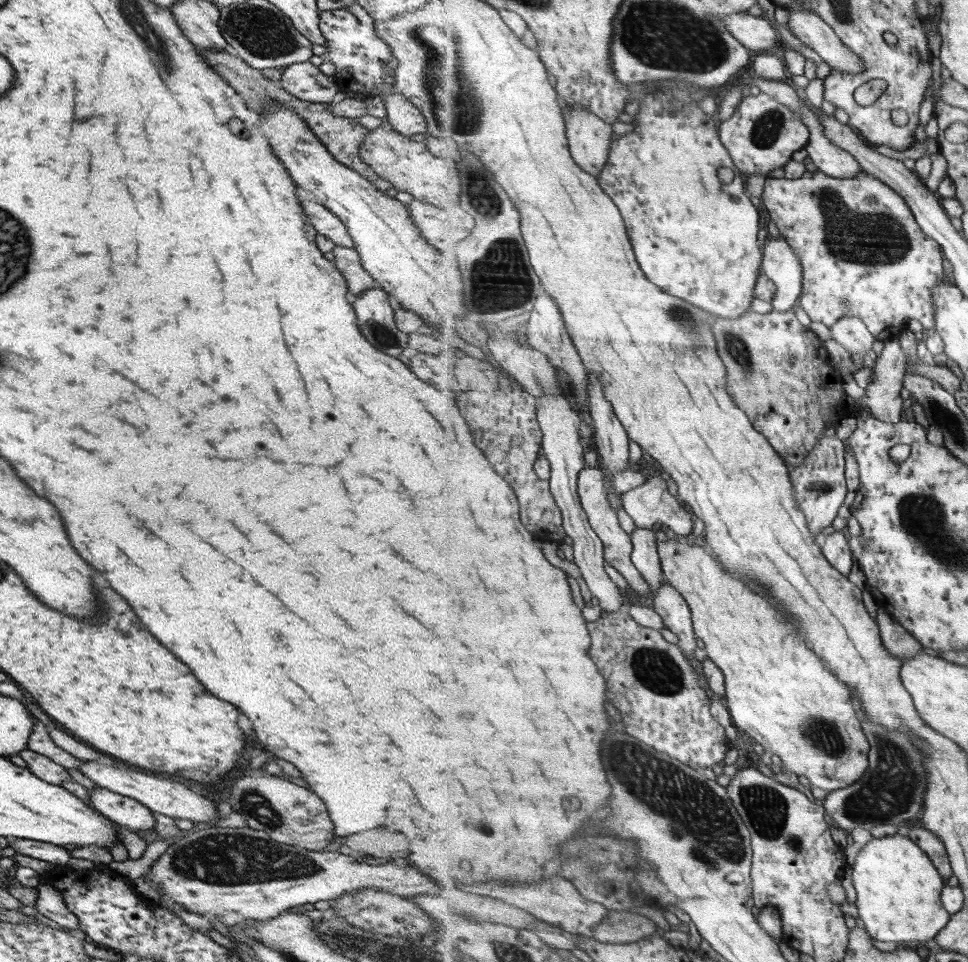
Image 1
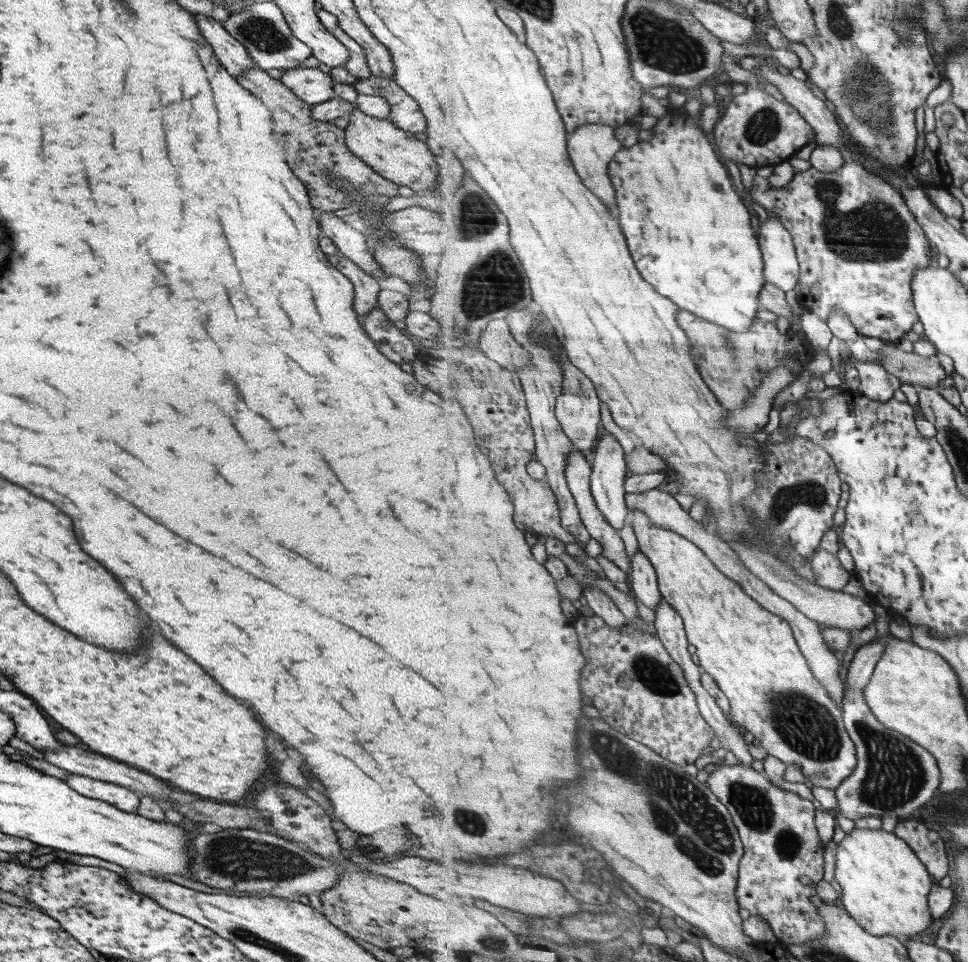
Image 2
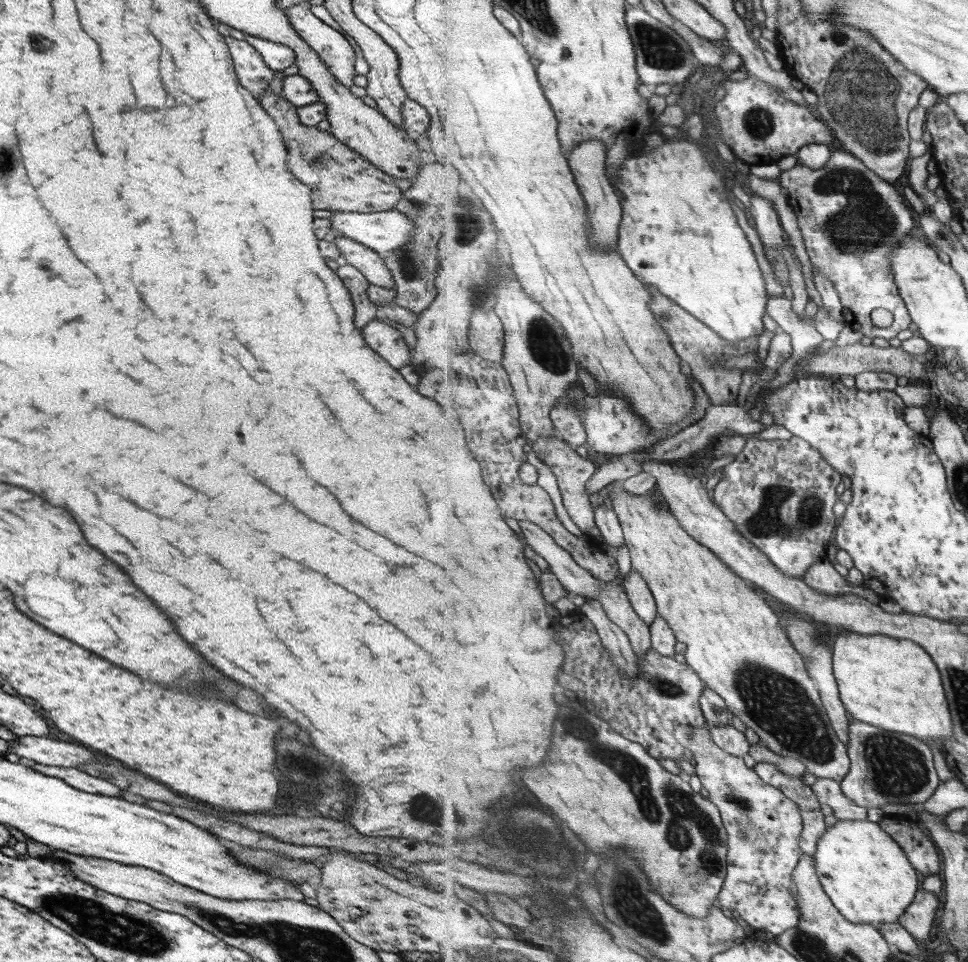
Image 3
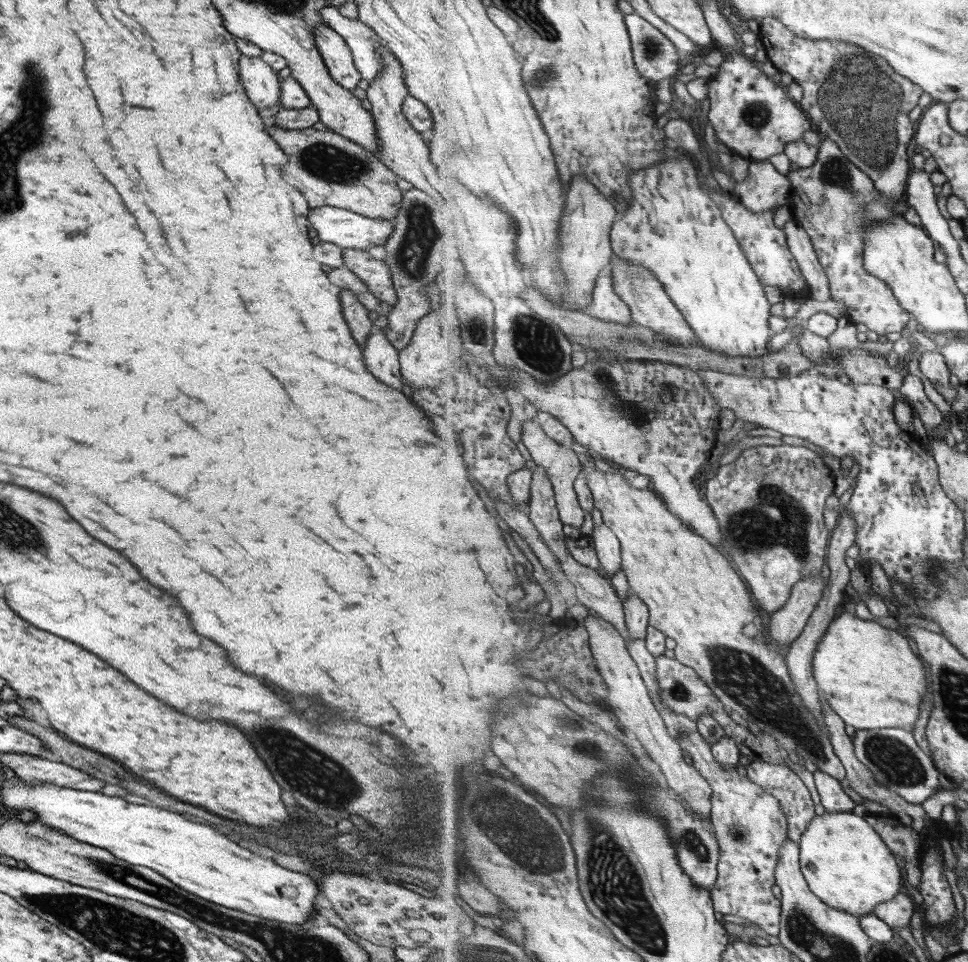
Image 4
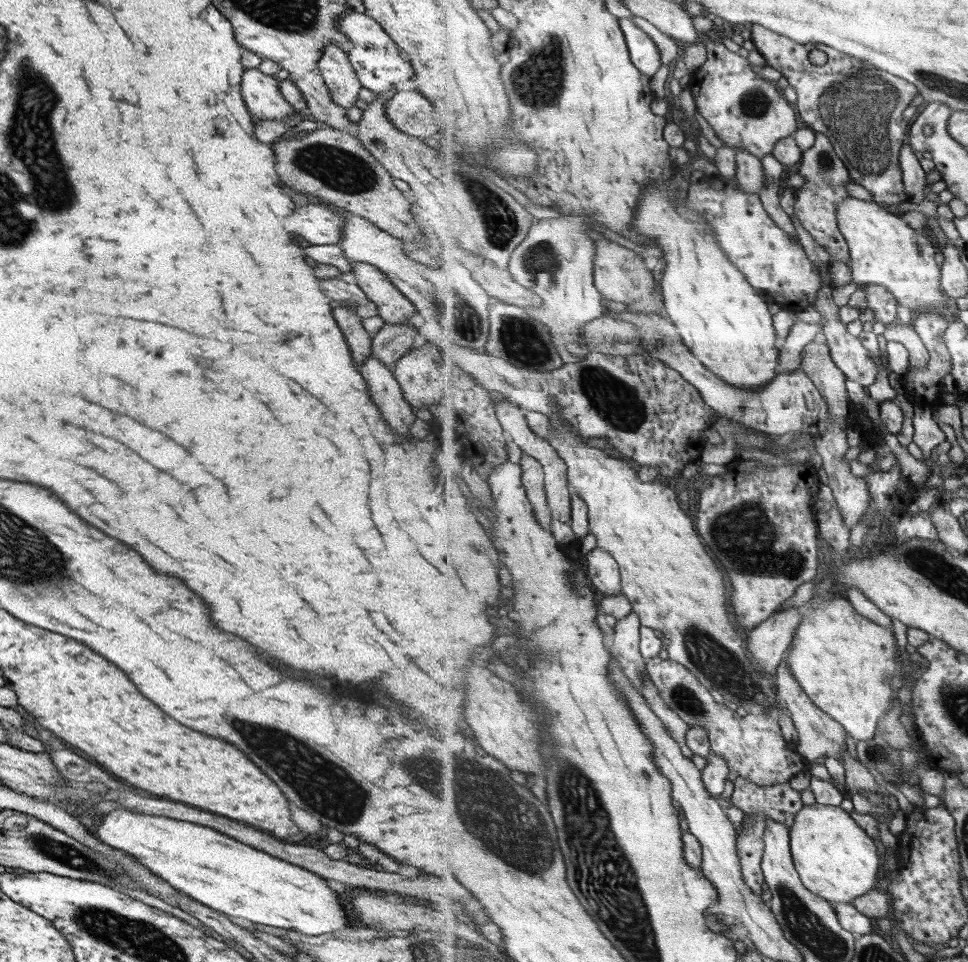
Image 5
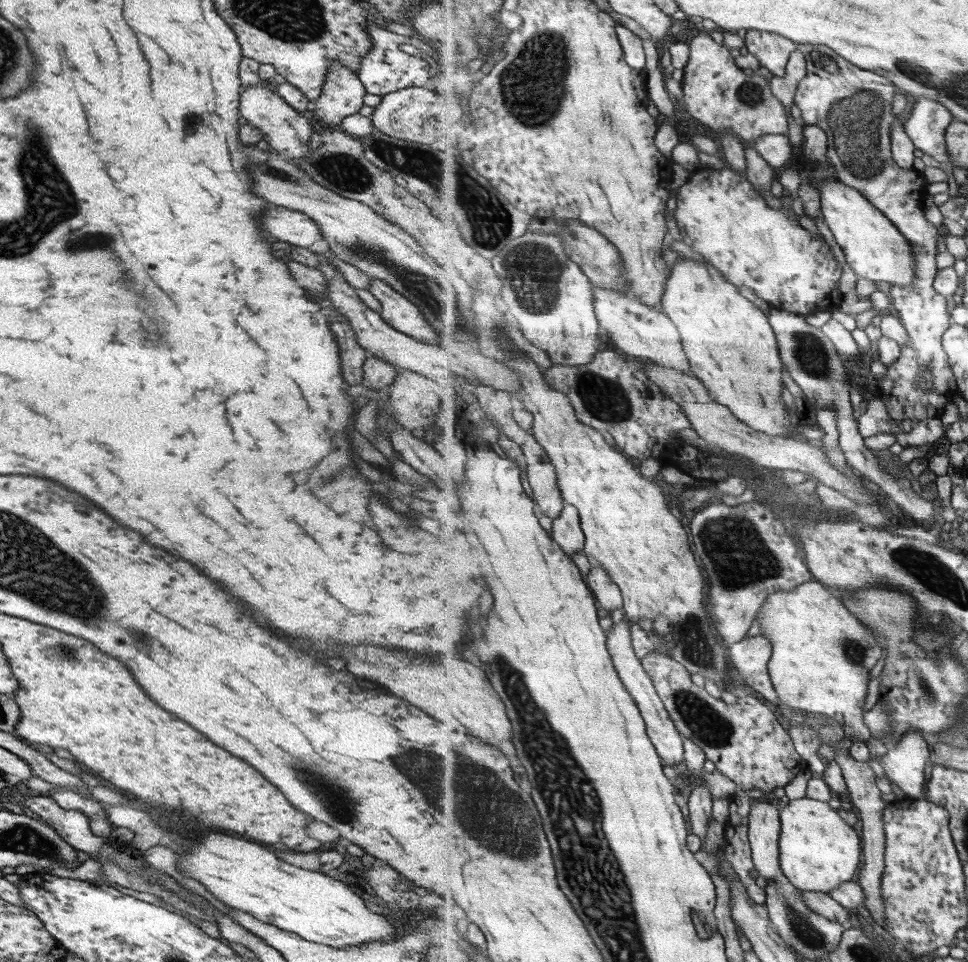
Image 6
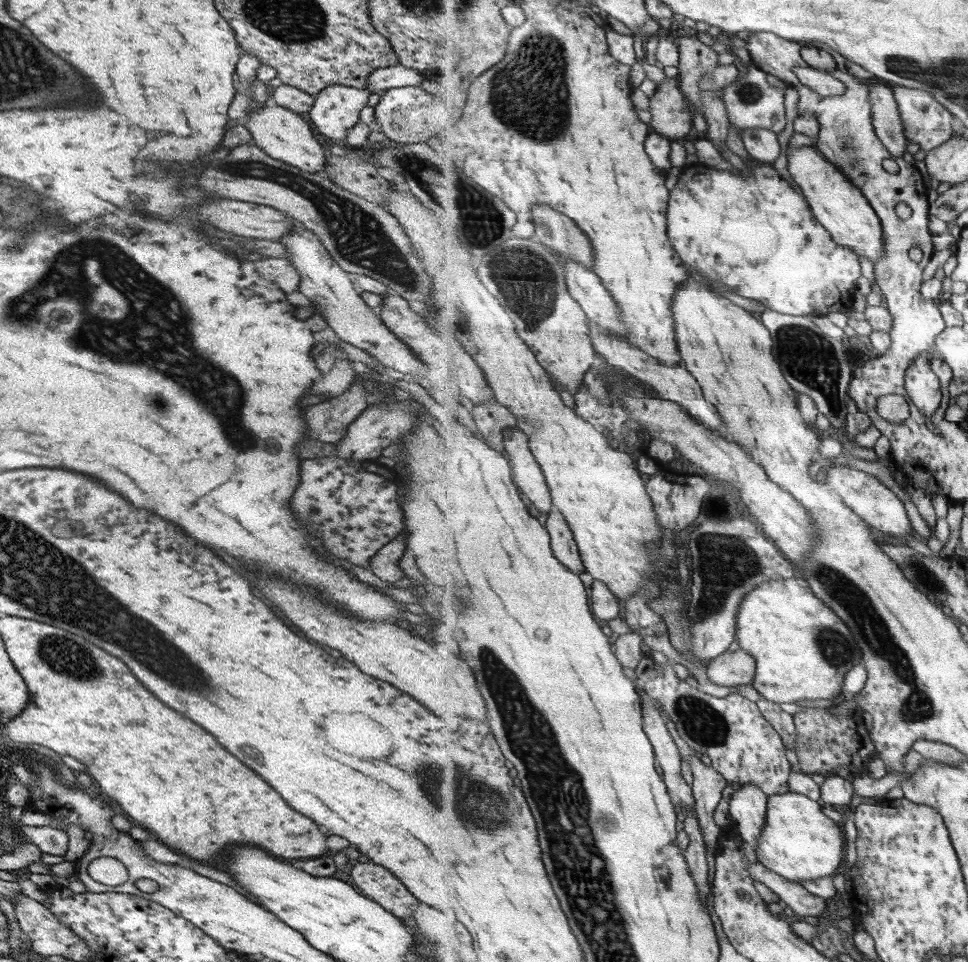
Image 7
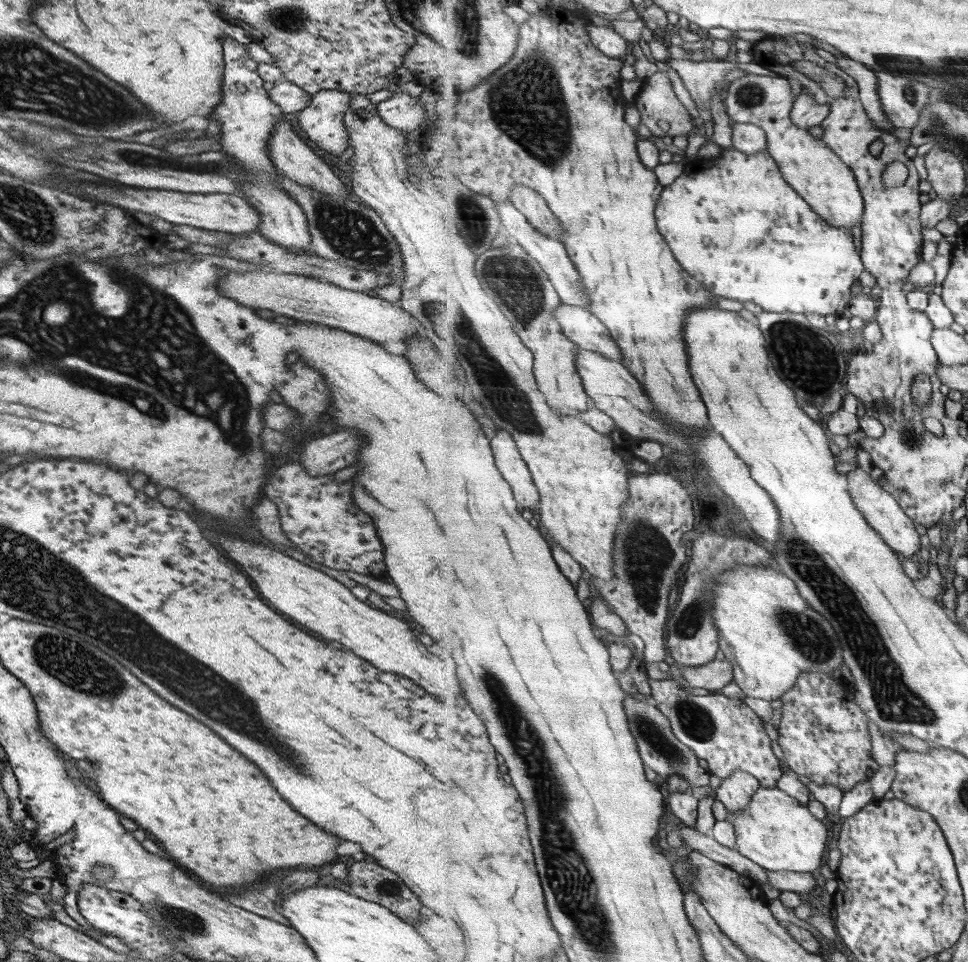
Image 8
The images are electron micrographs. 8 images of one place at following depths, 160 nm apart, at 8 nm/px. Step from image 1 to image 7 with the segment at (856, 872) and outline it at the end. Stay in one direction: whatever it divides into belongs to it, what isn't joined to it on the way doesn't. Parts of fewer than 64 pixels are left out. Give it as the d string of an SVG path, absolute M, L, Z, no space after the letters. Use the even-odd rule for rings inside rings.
M789 791L767 799L767 824L763 828L758 846L758 862L793 882L817 880L834 876L843 868L845 860L845 835L842 824L836 823L818 801L807 795Z

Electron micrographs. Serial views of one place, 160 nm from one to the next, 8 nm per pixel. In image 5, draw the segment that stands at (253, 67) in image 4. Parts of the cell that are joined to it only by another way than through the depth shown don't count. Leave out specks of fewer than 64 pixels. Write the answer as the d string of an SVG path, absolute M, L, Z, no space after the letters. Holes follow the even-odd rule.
M256 68L244 70L240 80L240 95L250 116L258 120L279 120L295 111L281 96L272 76L261 74Z

